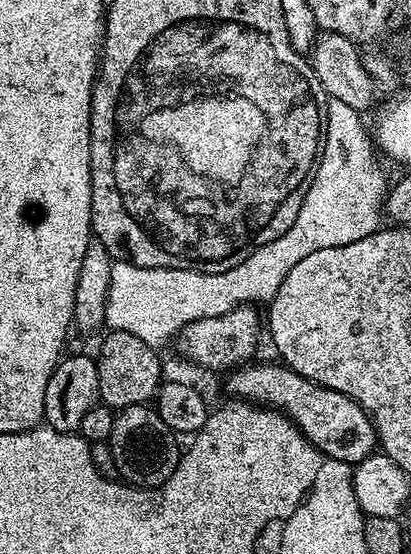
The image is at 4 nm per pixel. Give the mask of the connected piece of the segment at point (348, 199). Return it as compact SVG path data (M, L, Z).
M330 103L321 158L317 161L317 170L303 198L303 206L299 206L299 214L295 214L291 230L279 234L275 242L259 246L259 250L243 258L239 266L231 266L231 270L200 272L174 268L140 268L128 264L125 260L114 262L102 244L90 243L81 263L79 282L75 290L77 305L73 311L73 318L76 327L97 328L106 320L112 331L135 334L135 338L147 342L147 346L161 350L168 340L169 343L176 341L181 330L199 318L219 318L236 308L261 306L272 300L279 286L283 286L283 278L287 278L287 274L291 274L291 269L297 263L303 262L307 254L315 254L315 250L331 250L331 246L347 246L347 242L359 242L359 238L367 238L371 233L378 231L382 223L381 203L384 205L387 200L387 183L385 184L385 176L377 165L378 153L375 151L374 141L371 139L367 124L365 128L361 118L362 113L353 111L351 106Z

